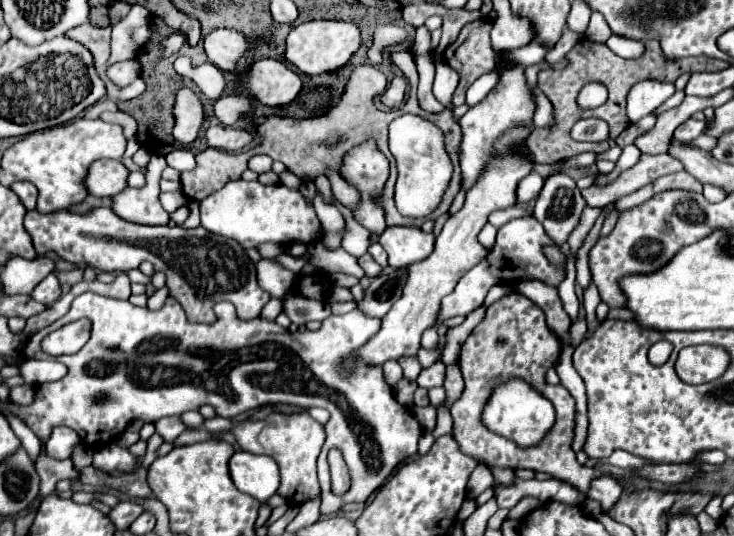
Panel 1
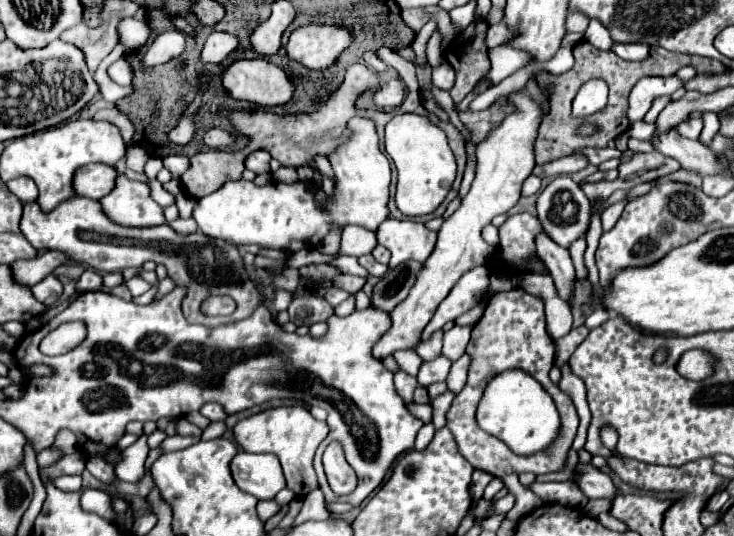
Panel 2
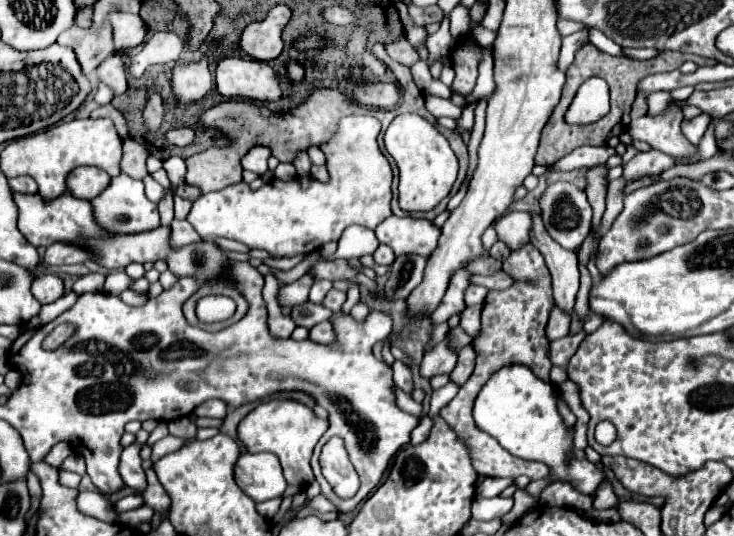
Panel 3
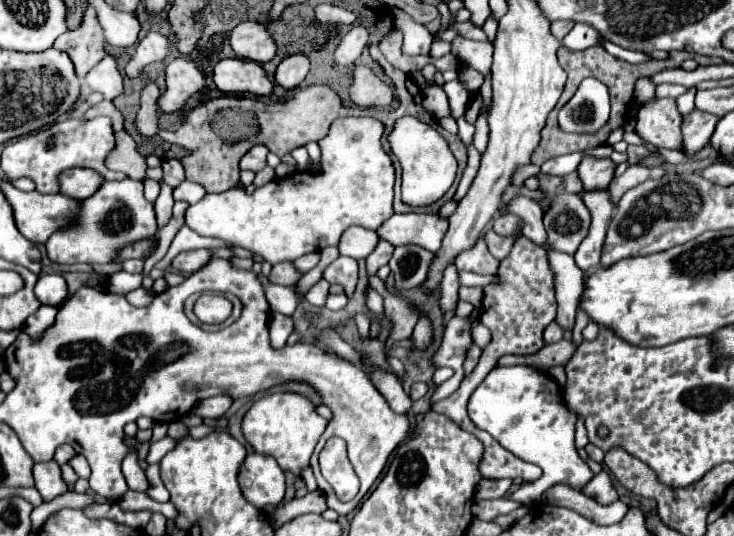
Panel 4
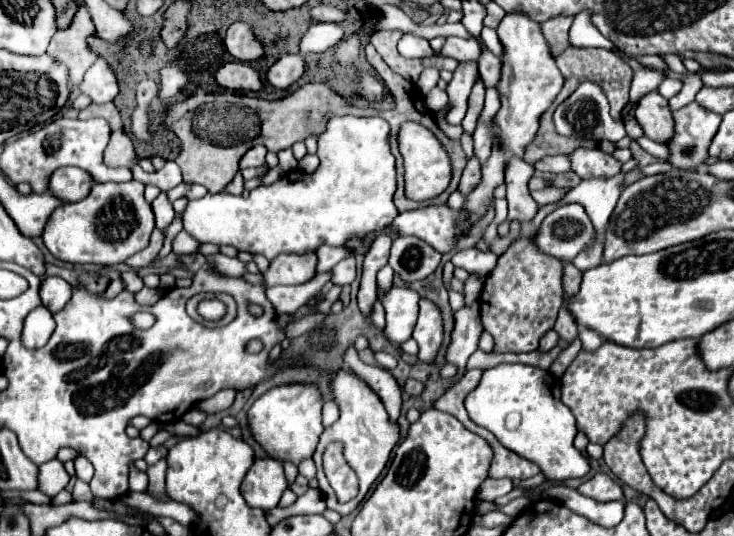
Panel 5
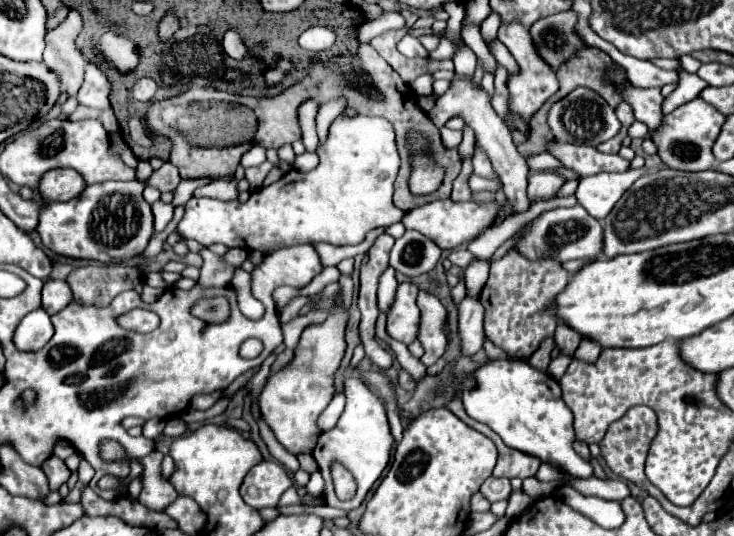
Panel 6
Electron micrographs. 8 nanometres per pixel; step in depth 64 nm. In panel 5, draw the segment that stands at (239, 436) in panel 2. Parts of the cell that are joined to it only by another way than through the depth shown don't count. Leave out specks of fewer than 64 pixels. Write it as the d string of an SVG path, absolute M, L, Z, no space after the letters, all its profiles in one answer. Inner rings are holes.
M284 384L270 388L264 392L264 396L260 396L252 404L248 412L248 420L256 442L260 442L270 452L272 458L292 460L294 464L314 454L318 438L324 430L320 418L322 418L322 392L314 384Z

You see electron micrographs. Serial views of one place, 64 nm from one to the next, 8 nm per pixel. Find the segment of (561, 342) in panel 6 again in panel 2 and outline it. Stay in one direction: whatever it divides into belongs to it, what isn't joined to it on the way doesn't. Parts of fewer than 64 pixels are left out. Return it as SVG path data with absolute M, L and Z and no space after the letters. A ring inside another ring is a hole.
M540 232L536 236L536 254L546 264L558 296L564 302L570 302L570 296L574 294L574 288L576 288L576 270L574 270L570 252L558 246L556 242L552 242L552 238L548 238L546 232Z

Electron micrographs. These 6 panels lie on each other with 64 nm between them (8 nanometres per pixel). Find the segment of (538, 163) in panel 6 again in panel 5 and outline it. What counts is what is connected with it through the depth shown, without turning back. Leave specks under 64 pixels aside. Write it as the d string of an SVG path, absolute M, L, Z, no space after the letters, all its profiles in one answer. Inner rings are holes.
M548 156L548 158L542 158L540 162L536 162L534 164L534 170L560 174L560 172L568 172L570 170L570 162L564 156Z

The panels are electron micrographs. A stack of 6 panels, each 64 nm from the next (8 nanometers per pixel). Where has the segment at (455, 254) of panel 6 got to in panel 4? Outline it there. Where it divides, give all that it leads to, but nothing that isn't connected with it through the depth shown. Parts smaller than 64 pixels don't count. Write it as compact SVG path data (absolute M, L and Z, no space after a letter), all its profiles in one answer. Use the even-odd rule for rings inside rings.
M484 238L476 242L476 248L468 252L464 250L464 254L458 254L454 264L458 270L468 270L474 274L496 274L498 270L498 260L488 252Z

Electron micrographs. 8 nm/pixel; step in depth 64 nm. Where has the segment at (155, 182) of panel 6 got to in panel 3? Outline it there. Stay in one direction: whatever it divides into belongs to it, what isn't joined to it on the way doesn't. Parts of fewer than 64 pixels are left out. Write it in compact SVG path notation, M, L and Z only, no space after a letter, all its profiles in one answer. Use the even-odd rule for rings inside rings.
M172 156L172 158L164 160L164 170L166 170L166 174L168 174L168 178L170 178L170 182L172 182L174 186L178 186L178 184L184 184L186 164L184 164L184 160L182 160L182 158L178 158L178 156Z

